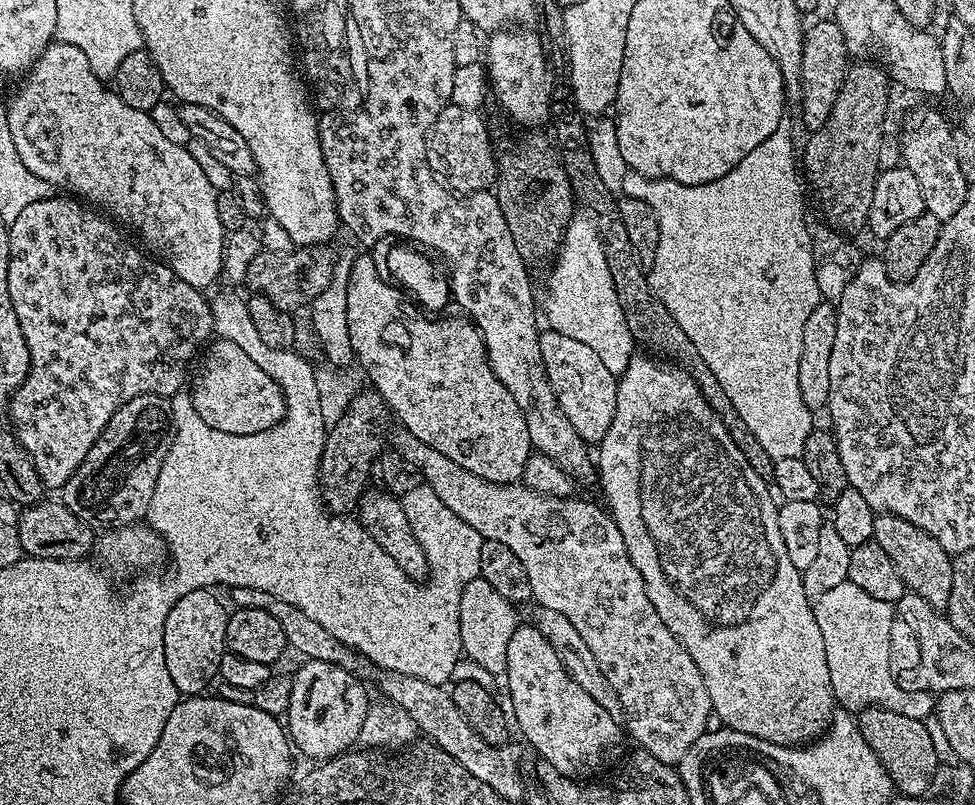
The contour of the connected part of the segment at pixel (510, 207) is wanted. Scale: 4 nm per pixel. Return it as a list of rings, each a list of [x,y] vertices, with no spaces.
[[[528,130],[509,148],[499,149],[496,157],[496,182],[494,195],[502,206],[502,218],[510,226],[510,238],[518,246],[518,254],[525,264],[547,265],[560,250],[564,231],[574,215],[574,189],[570,178],[560,163],[560,153],[536,130]]]

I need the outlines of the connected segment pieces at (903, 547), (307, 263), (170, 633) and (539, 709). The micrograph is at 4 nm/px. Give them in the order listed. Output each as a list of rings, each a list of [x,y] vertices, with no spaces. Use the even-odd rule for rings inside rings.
[[[889,512],[876,514],[873,520],[872,539],[882,546],[882,550],[886,550],[890,562],[894,562],[894,570],[898,570],[905,589],[918,594],[918,598],[926,598],[926,602],[930,602],[930,606],[937,610],[947,609],[952,581],[952,556],[938,546],[938,538],[930,538],[930,534],[914,526],[914,522],[906,522],[906,518],[898,518]]]
[[[305,244],[294,246],[286,254],[274,254],[261,250],[250,262],[246,284],[252,287],[253,293],[270,298],[270,302],[274,302],[274,306],[278,306],[278,310],[286,310],[293,314],[299,313],[299,308],[307,309],[311,306],[314,298],[318,298],[318,294],[322,294],[322,290],[326,290],[326,285],[330,282],[336,265],[336,256],[330,249],[331,247],[322,244]]]
[[[199,588],[174,602],[170,614],[166,614],[162,642],[166,654],[166,670],[174,678],[174,686],[185,697],[199,696],[205,691],[204,683],[217,675],[220,660],[226,654],[226,622],[229,609],[220,605],[215,591]]]
[[[524,622],[516,627],[514,634],[511,635],[510,644],[507,647],[506,660],[508,662],[508,669],[506,673],[506,680],[508,680],[508,696],[512,699],[512,708],[510,704],[510,712],[514,717],[514,724],[520,727],[520,732],[529,740],[530,743],[536,747],[536,752],[542,759],[548,760],[548,764],[552,767],[553,773],[561,776],[570,776],[573,778],[584,778],[587,772],[592,772],[604,759],[608,756],[608,751],[615,746],[620,740],[620,732],[622,736],[622,728],[618,723],[617,717],[612,716],[606,710],[602,710],[602,706],[598,706],[598,702],[594,702],[594,698],[590,698],[590,694],[586,694],[586,690],[582,690],[582,686],[578,686],[578,682],[574,682],[572,675],[566,670],[566,666],[562,666],[562,662],[558,658],[558,654],[554,650],[554,646],[550,646],[550,642],[546,642],[546,638],[539,632],[538,629],[533,628],[531,623]]]

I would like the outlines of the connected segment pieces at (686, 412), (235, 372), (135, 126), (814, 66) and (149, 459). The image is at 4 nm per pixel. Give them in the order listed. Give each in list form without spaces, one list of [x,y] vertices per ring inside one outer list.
[[[648,354],[633,355],[626,370],[616,381],[614,422],[610,422],[610,430],[606,430],[606,434],[600,439],[598,451],[598,476],[600,472],[600,488],[608,499],[607,511],[622,534],[622,542],[626,542],[626,554],[634,564],[634,570],[642,574],[646,594],[658,618],[662,618],[670,634],[674,634],[674,638],[678,638],[690,658],[694,658],[694,666],[698,666],[702,682],[706,682],[715,719],[720,719],[719,723],[725,728],[733,728],[742,734],[750,734],[759,740],[775,744],[807,746],[821,739],[829,731],[828,719],[832,716],[832,708],[834,709],[834,697],[826,666],[822,630],[818,630],[813,601],[804,595],[803,575],[790,563],[786,554],[786,546],[782,543],[782,534],[778,530],[778,504],[777,501],[772,501],[774,492],[769,481],[765,477],[764,481],[756,473],[755,466],[744,453],[747,451],[736,444],[734,438],[730,438],[722,418],[712,409],[710,402],[706,402],[694,378],[690,378],[688,372],[671,362]]]
[[[216,338],[211,344],[212,353],[190,393],[198,418],[225,434],[256,434],[275,426],[285,414],[283,390],[234,342]]]
[[[53,42],[37,56],[21,79],[25,80],[20,89],[7,101],[10,138],[14,138],[18,158],[22,158],[30,174],[38,174],[38,178],[50,182],[53,189],[63,190],[95,206],[121,225],[129,224],[144,239],[143,247],[172,268],[182,282],[208,290],[216,279],[221,279],[224,271],[226,233],[218,218],[216,188],[210,186],[202,166],[194,162],[187,147],[170,142],[170,138],[154,126],[149,113],[126,106],[120,95],[99,80],[96,71],[90,70],[86,56],[78,46]]]
[[[835,19],[820,20],[812,25],[809,23],[802,42],[802,98],[798,105],[798,111],[809,133],[817,132],[826,118],[830,118],[830,110],[834,110],[834,101],[838,98],[838,90],[842,90],[844,75],[849,67],[846,42]]]
[[[147,392],[138,398],[130,398],[130,402],[122,405],[112,415],[110,422],[106,422],[94,446],[90,446],[90,454],[86,454],[82,466],[78,466],[78,470],[65,482],[62,502],[74,514],[88,521],[94,530],[115,530],[141,523],[148,515],[150,498],[154,498],[158,470],[162,470],[162,462],[172,445],[172,433],[172,405],[169,397]]]

